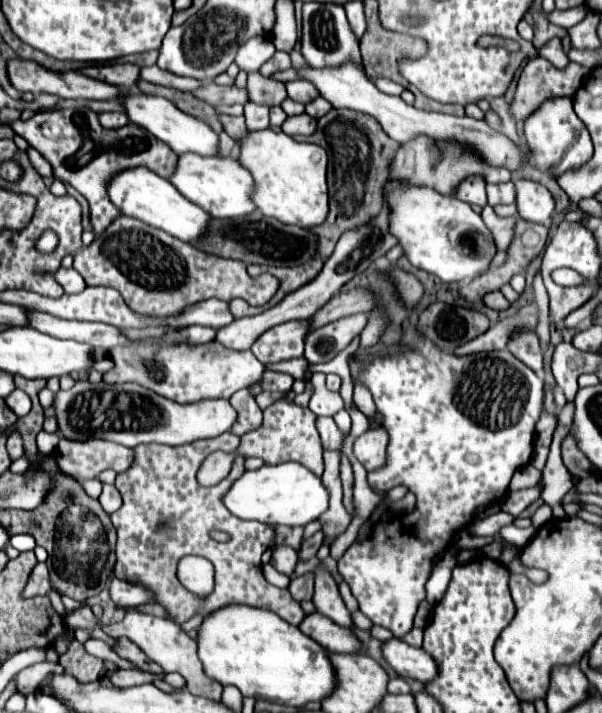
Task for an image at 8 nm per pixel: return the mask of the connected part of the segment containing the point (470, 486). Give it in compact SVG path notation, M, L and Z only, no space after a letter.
M415 317L401 343L413 347L413 351L375 359L361 375L363 383L373 393L377 411L383 413L383 427L389 433L387 465L367 473L367 479L371 487L381 491L389 491L395 485L409 487L417 497L417 505L411 513L379 521L369 539L351 543L337 561L339 575L359 601L361 613L375 625L389 629L397 639L413 627L417 607L425 599L425 583L433 571L433 559L437 559L453 537L473 521L481 505L501 503L513 473L531 461L535 423L543 409L543 381L529 367L523 367L507 349L455 357L437 349L431 341L421 339L415 329Z

